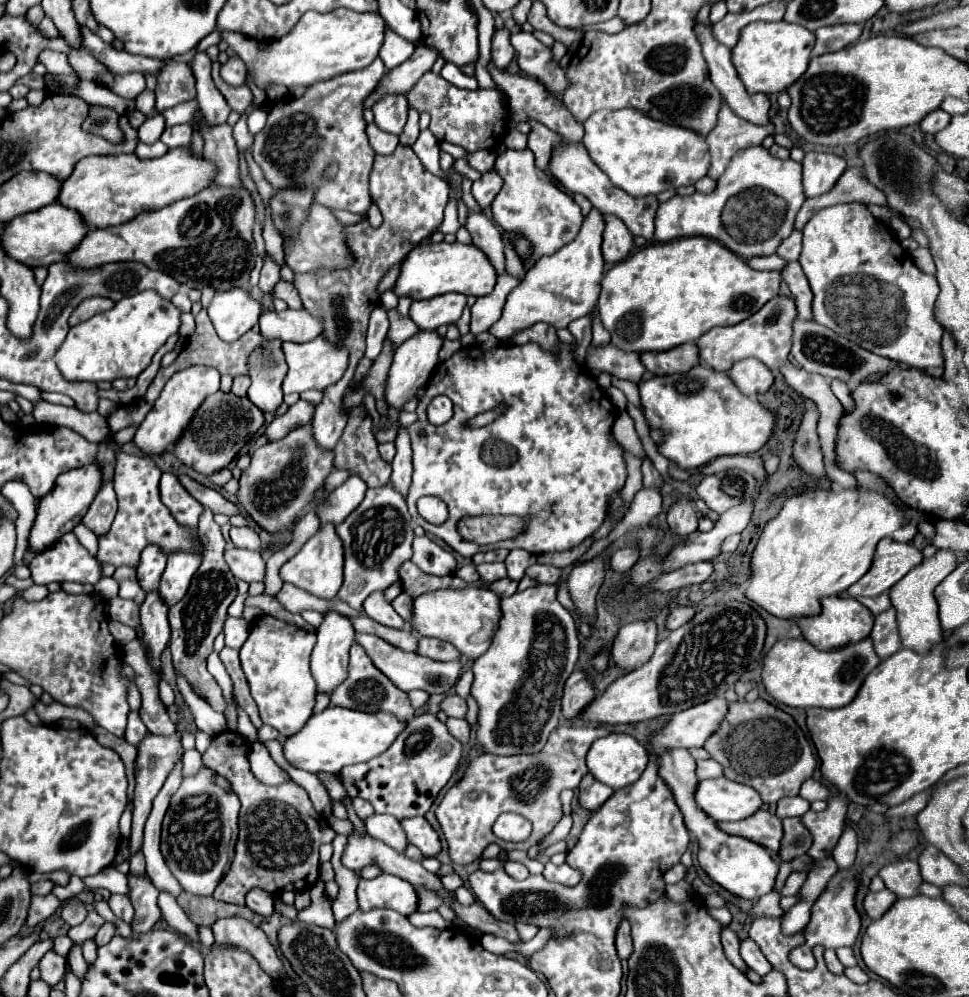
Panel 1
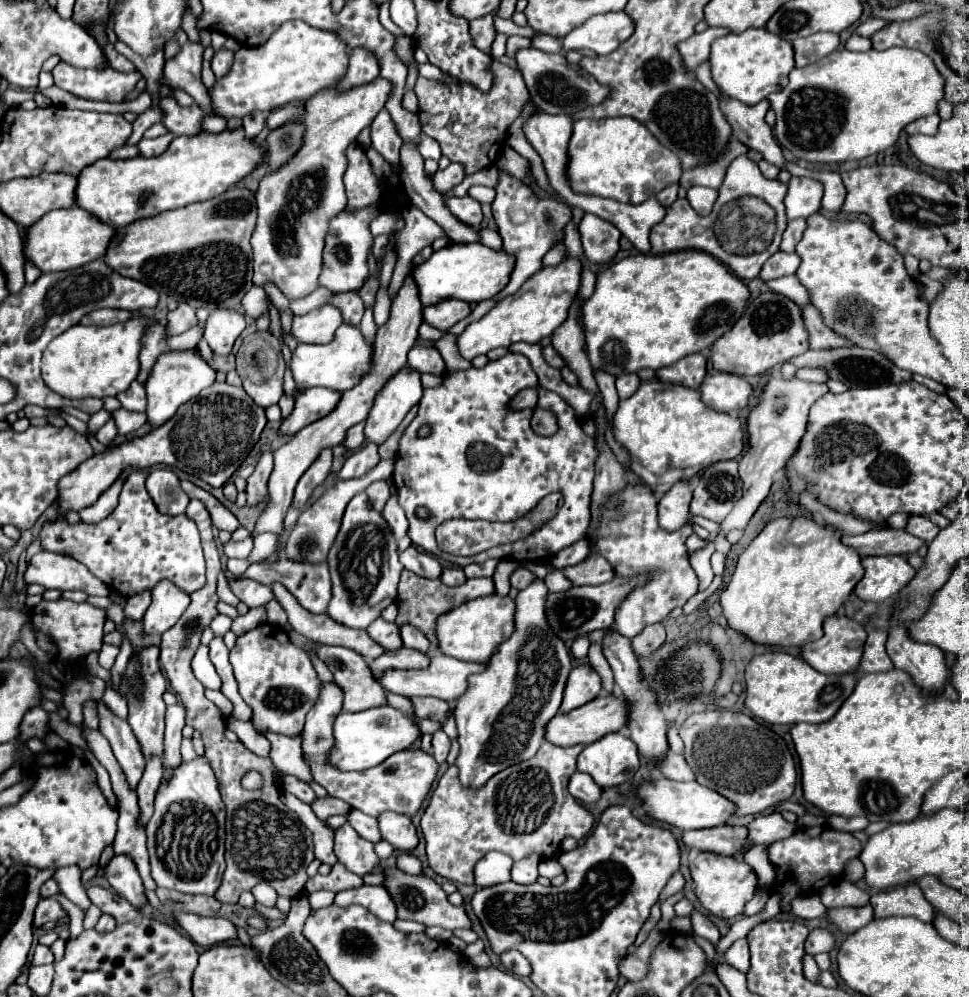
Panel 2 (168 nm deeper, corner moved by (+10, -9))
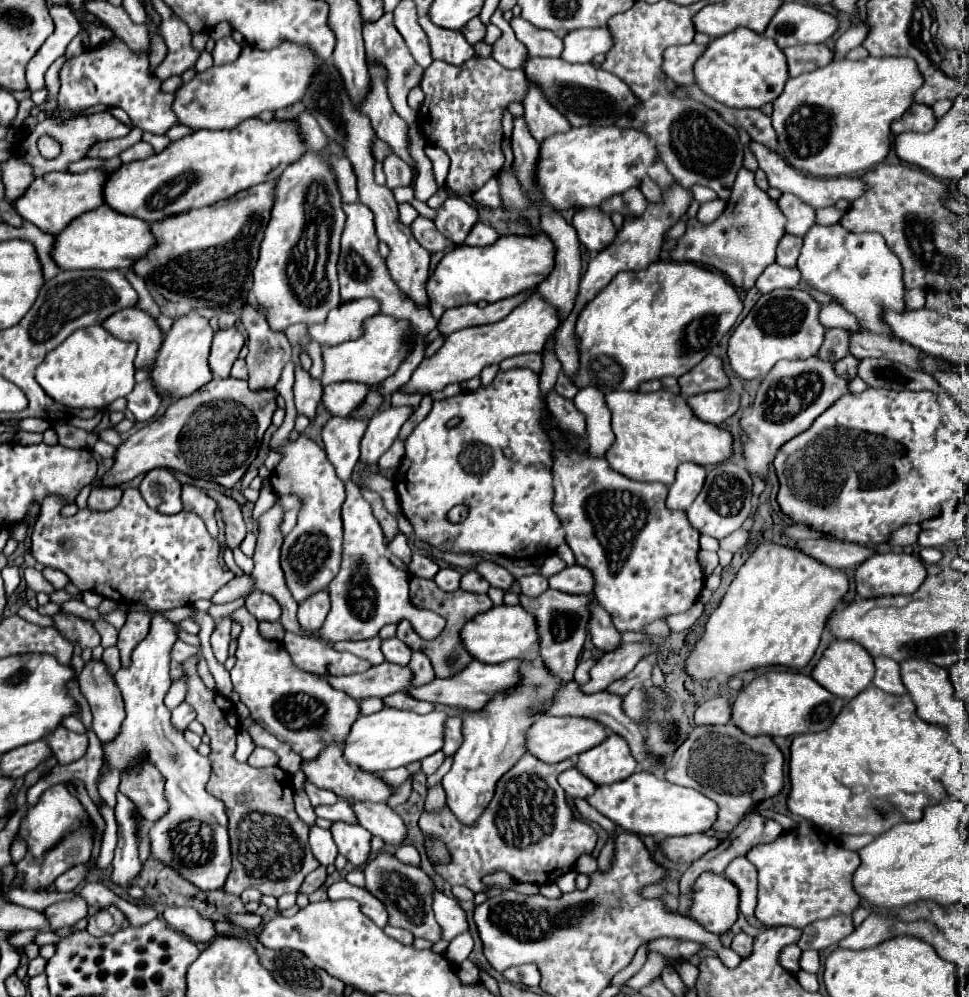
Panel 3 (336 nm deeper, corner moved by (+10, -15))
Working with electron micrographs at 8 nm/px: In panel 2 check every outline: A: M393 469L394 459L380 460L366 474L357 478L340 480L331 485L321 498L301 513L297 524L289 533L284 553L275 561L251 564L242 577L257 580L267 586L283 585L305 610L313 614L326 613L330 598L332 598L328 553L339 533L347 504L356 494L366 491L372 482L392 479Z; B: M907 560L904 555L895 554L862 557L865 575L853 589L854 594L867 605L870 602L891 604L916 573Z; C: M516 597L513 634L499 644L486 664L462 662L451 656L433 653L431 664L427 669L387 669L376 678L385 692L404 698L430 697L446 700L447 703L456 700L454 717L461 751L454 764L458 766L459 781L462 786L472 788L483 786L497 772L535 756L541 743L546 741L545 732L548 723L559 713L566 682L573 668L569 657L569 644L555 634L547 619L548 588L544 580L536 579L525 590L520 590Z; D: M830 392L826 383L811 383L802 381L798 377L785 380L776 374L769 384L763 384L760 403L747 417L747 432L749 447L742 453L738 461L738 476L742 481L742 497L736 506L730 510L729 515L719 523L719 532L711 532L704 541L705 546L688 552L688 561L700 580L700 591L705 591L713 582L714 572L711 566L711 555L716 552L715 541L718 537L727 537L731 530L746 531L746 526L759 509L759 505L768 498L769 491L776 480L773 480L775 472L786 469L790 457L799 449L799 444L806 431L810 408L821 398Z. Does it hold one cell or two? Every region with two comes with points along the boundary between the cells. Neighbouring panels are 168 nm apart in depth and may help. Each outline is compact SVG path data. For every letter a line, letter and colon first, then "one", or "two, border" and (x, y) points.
A: two, border (282, 554), (289, 558), (311, 562), (327, 561)
B: one
C: two, border (486, 664), (480, 671), (467, 677), (466, 689), (457, 700)
D: one

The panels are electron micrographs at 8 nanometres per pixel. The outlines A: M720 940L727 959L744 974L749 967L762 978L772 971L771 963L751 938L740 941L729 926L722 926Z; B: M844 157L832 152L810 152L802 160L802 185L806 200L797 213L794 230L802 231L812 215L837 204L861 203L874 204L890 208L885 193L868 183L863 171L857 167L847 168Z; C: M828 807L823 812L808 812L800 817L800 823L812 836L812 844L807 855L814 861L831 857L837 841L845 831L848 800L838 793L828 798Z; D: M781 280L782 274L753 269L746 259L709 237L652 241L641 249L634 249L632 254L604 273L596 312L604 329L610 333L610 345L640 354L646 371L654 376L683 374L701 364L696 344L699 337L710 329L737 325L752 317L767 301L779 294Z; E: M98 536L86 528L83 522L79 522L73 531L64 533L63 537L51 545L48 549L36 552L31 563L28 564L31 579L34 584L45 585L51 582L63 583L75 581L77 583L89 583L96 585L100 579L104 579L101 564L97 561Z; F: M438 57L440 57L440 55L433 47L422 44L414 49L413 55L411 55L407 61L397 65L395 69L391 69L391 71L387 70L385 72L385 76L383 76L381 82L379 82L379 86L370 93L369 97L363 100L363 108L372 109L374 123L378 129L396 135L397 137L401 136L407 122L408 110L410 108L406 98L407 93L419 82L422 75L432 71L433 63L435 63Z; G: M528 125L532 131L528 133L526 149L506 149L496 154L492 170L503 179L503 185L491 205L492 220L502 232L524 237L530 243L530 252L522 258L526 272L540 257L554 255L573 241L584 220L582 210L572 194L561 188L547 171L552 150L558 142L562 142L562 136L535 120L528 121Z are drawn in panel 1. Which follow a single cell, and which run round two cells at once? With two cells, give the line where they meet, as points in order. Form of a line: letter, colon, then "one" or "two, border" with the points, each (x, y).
A: two, border (740, 941), (738, 953), (748, 967)
B: two, border (847, 169), (838, 177), (836, 183), (829, 190), (819, 196), (806, 198)
C: one
D: two, border (695, 342), (690, 341), (679, 344), (668, 351), (647, 351), (640, 354)
E: two, border (73, 532), (86, 550), (95, 557)
F: two, border (405, 96), (403, 94), (387, 94), (372, 108)
G: two, border (527, 148), (533, 154), (534, 163), (546, 171)

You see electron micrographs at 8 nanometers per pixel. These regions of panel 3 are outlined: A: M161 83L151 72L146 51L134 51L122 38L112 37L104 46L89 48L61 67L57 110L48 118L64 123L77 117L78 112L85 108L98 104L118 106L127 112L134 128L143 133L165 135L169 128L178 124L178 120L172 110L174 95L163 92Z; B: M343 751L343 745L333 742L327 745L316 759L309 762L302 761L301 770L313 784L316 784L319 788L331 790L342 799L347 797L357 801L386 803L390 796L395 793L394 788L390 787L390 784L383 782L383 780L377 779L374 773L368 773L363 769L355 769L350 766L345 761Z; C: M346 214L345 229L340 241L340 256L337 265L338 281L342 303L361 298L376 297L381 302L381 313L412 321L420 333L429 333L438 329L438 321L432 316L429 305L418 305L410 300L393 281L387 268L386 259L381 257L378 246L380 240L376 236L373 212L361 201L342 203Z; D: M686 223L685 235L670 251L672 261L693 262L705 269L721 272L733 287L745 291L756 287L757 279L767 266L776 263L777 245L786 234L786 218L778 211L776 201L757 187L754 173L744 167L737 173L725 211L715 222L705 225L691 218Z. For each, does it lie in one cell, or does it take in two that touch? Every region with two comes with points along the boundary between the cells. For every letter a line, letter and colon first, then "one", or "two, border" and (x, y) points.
A: one
B: one
C: one
D: one

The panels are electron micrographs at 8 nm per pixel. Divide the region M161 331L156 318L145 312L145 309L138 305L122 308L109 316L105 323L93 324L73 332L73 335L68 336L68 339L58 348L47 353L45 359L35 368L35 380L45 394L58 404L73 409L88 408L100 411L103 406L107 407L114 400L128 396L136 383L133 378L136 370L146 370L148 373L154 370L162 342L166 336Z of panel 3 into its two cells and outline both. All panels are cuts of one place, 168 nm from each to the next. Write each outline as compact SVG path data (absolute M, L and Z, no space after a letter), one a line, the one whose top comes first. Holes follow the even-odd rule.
M133 305L114 312L102 326L116 338L138 345L139 353L134 360L136 370L154 370L165 334L156 318L145 309Z
M93 324L73 332L73 335L68 336L68 339L60 344L58 348L47 353L45 359L35 368L35 380L45 394L53 398L58 404L73 409L88 408L100 411L103 406L107 407L114 400L127 397L133 390L136 383L133 375L136 371L134 360L137 353L139 353L139 349L136 343L116 338L102 324Z

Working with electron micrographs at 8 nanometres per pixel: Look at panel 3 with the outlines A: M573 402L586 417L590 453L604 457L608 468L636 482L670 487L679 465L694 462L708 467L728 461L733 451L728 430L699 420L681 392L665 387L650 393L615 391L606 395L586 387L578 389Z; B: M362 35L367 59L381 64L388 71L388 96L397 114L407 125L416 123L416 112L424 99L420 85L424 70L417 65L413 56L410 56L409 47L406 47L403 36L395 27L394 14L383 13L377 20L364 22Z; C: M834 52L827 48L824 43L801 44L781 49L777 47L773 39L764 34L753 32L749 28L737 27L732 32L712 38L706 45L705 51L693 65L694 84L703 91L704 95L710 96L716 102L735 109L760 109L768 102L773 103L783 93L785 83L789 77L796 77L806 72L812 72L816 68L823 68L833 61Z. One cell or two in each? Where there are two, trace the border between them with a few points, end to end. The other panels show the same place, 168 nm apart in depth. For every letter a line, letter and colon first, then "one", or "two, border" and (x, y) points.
A: two, border (605, 395), (604, 403), (610, 412), (610, 426), (614, 439), (604, 453), (604, 456)
B: two, border (419, 85), (415, 85), (407, 95), (407, 103), (415, 112)
C: two, border (783, 49), (782, 52), (786, 60), (789, 76)

